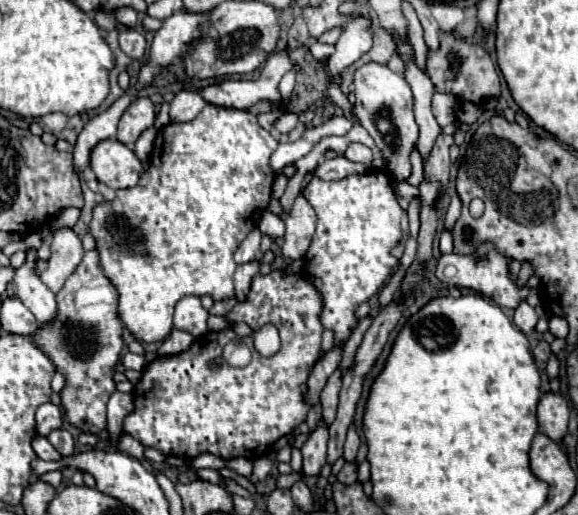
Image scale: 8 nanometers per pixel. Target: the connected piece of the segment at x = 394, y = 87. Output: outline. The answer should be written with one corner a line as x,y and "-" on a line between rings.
367,62
359,66
353,74
353,94
357,96
355,114
361,126
377,142
385,158
389,160
389,172
393,178
409,178
411,162
409,154
415,146
415,136
419,136
419,126
413,118
413,94
403,74
389,70
387,64

